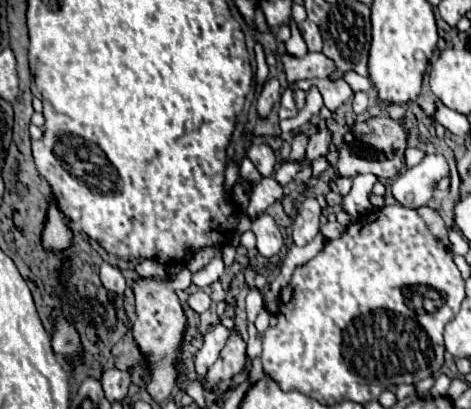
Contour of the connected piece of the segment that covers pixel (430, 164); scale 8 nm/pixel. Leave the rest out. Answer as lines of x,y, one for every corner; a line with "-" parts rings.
440,154
424,156
418,166
400,172
392,180
392,196
404,208
424,208
432,200
434,188
442,176
448,176
446,158

